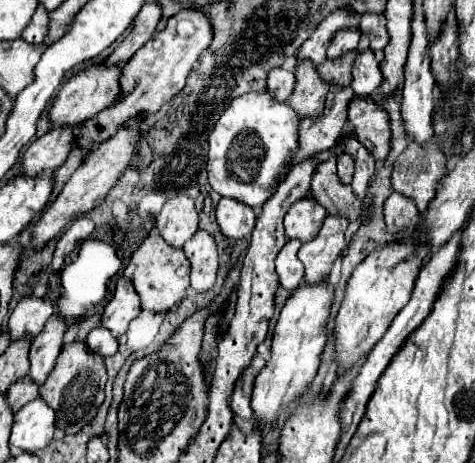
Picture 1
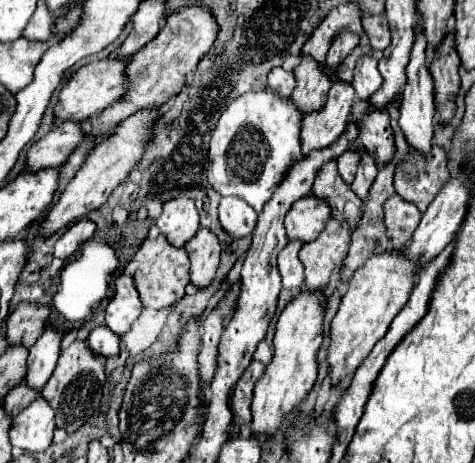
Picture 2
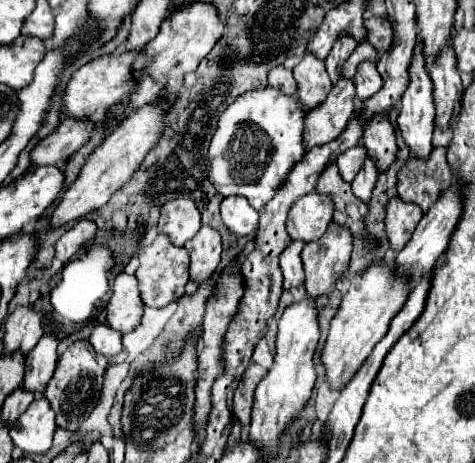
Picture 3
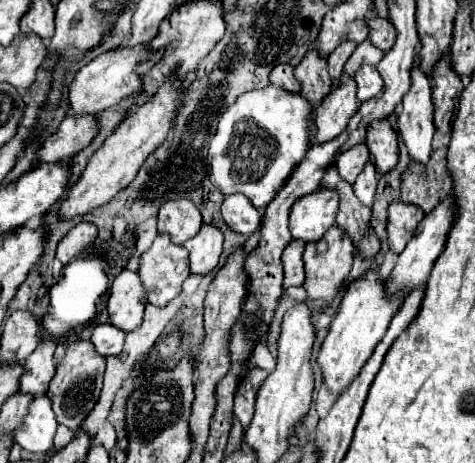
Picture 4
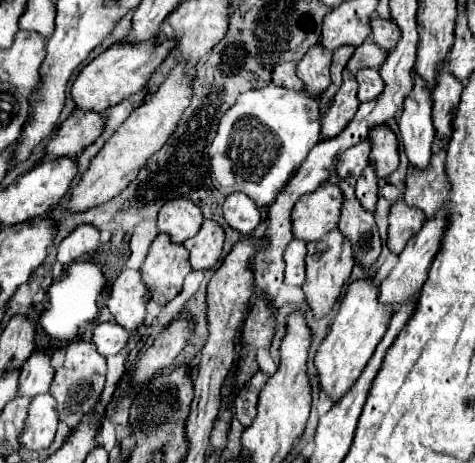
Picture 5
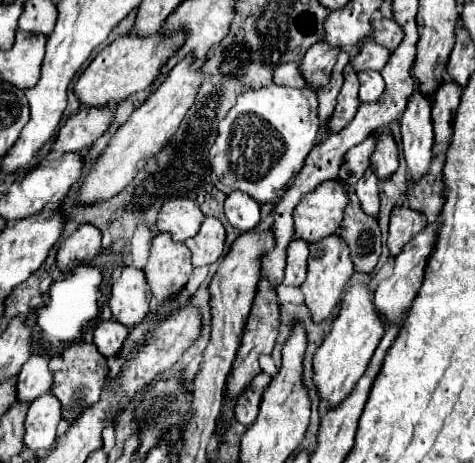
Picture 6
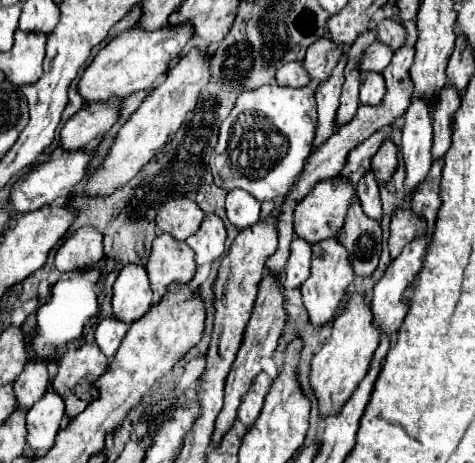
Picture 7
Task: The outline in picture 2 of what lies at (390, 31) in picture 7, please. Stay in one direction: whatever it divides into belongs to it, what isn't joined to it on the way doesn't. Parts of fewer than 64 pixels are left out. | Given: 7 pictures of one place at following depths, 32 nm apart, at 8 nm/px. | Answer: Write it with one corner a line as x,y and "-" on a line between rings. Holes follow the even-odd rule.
362,16
362,28
366,32
366,36
370,38
370,46
372,50
376,52
382,52
384,48
388,48
390,44
390,30
388,30
388,24
384,18
380,16

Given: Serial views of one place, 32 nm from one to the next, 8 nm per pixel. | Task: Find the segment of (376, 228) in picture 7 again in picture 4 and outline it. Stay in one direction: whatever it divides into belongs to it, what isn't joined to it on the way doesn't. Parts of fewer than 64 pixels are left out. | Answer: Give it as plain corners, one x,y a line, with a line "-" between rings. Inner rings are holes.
330,166
320,188
332,188
338,192
336,224
340,224
340,230
350,234
354,246
360,250
360,256
374,258
374,254
380,250
380,240
370,228
370,210
364,208
364,204
360,204
360,200
354,196
352,184
340,180
336,166

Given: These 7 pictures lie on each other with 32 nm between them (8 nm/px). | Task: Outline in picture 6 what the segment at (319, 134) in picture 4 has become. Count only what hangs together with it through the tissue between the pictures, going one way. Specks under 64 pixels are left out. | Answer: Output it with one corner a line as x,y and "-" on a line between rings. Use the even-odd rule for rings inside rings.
348,64
344,68
344,84
342,84
340,96
336,98
336,108
332,112
332,120
328,122
328,134
340,132
354,118
358,106
360,106
360,100
358,100
358,78
356,78
356,72

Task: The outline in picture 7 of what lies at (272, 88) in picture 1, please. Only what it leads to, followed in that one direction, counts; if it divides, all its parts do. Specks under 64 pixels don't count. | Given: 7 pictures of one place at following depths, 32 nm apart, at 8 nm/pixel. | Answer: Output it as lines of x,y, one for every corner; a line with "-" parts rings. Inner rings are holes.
288,62
276,70
276,82
280,86
302,88
310,82
310,78
308,78
308,72
302,68
300,62

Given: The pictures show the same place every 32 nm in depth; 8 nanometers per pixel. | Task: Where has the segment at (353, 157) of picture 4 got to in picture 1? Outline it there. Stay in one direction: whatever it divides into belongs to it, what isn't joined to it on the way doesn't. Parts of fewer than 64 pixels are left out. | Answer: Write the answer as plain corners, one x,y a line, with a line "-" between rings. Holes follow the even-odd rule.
338,154
338,178
340,184
350,184
354,174
354,160
348,154

